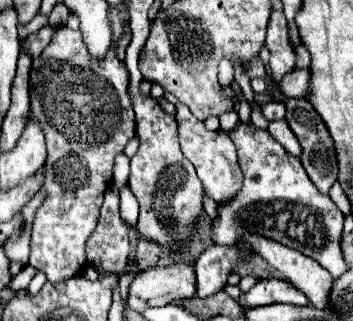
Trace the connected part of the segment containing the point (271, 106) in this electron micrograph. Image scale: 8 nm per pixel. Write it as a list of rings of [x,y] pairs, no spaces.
[[[271,100],[271,102],[263,104],[261,110],[263,110],[263,116],[265,116],[267,120],[279,120],[279,118],[285,118],[285,106],[283,106],[283,102]]]

